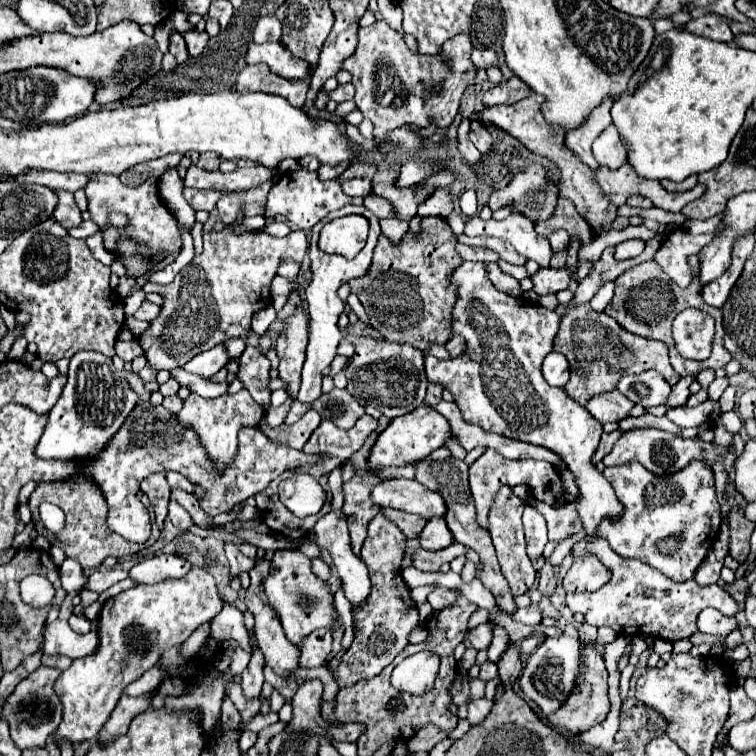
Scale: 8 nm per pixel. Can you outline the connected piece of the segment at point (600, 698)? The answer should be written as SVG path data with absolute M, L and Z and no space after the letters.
M584 644L584 678L580 678L580 690L576 690L576 694L568 698L568 702L564 702L564 706L556 714L548 716L552 726L578 734L582 730L590 730L592 726L604 722L610 710L606 680L608 680L608 672L604 666L604 658L594 650L592 644Z

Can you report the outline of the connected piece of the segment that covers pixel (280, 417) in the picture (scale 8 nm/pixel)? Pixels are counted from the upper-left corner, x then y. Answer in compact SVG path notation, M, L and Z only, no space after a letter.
M288 398L282 406L278 406L278 408L268 408L268 410L266 410L266 422L268 422L270 428L276 428L276 426L280 426L280 424L284 422L284 418L286 418L286 414L288 414L288 410L290 410L290 404L292 404L292 400Z

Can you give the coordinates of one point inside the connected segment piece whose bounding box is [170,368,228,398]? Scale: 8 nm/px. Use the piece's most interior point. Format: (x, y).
(203, 386)

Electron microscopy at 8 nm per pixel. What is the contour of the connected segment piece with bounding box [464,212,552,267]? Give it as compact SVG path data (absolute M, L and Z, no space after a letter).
M510 214L506 220L482 220L472 216L466 220L466 236L494 236L516 248L518 254L538 262L541 267L550 266L552 246L548 238L535 231L534 223L524 214Z

